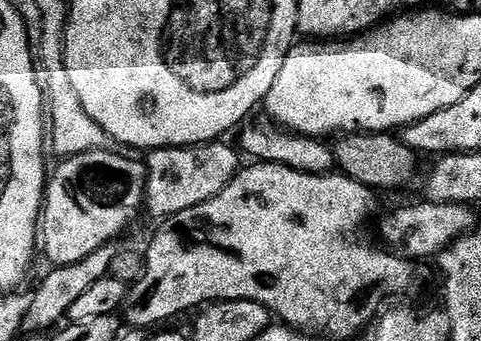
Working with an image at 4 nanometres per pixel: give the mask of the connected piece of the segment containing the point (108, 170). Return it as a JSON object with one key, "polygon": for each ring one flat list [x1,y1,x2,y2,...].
{"polygon":[[113,149,109,150,97,150,96,152,84,152,83,154,77,154,71,158,63,158,57,164,58,167,53,167,52,173,49,175,48,181,44,186,44,209,40,215,40,246,46,249,46,254,51,258,53,265,55,267,68,266,76,264,77,261,84,260,85,257,96,252,104,245,113,243,118,240,118,237,133,224,138,218,138,206,143,205,144,199,146,197,146,176,141,165,138,166,130,158,125,158,122,154,114,154]]}

